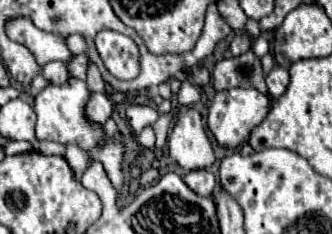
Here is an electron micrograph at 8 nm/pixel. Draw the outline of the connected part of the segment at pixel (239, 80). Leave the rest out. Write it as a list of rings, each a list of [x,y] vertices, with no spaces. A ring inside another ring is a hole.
[[[252,47],[238,57],[228,57],[218,61],[212,71],[212,85],[216,91],[232,89],[232,87],[254,87],[260,89],[262,93],[268,91],[262,63],[254,55]]]

